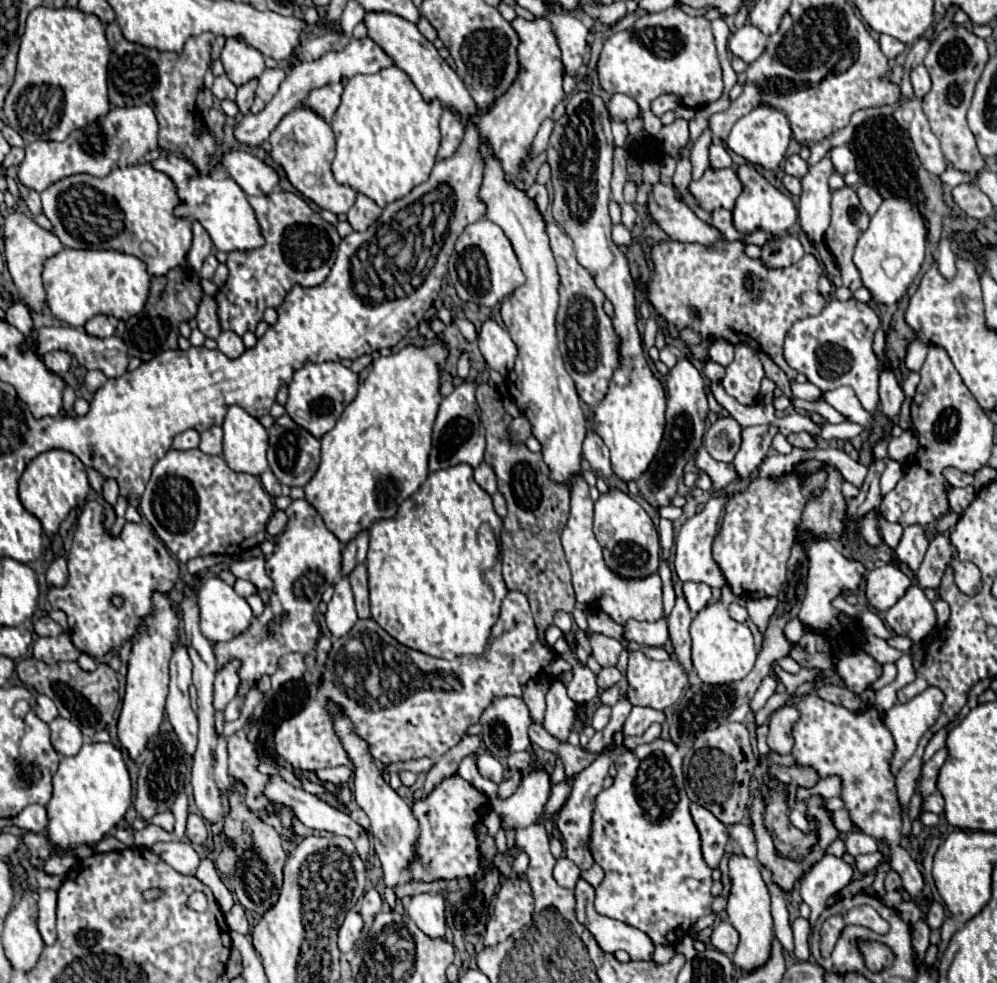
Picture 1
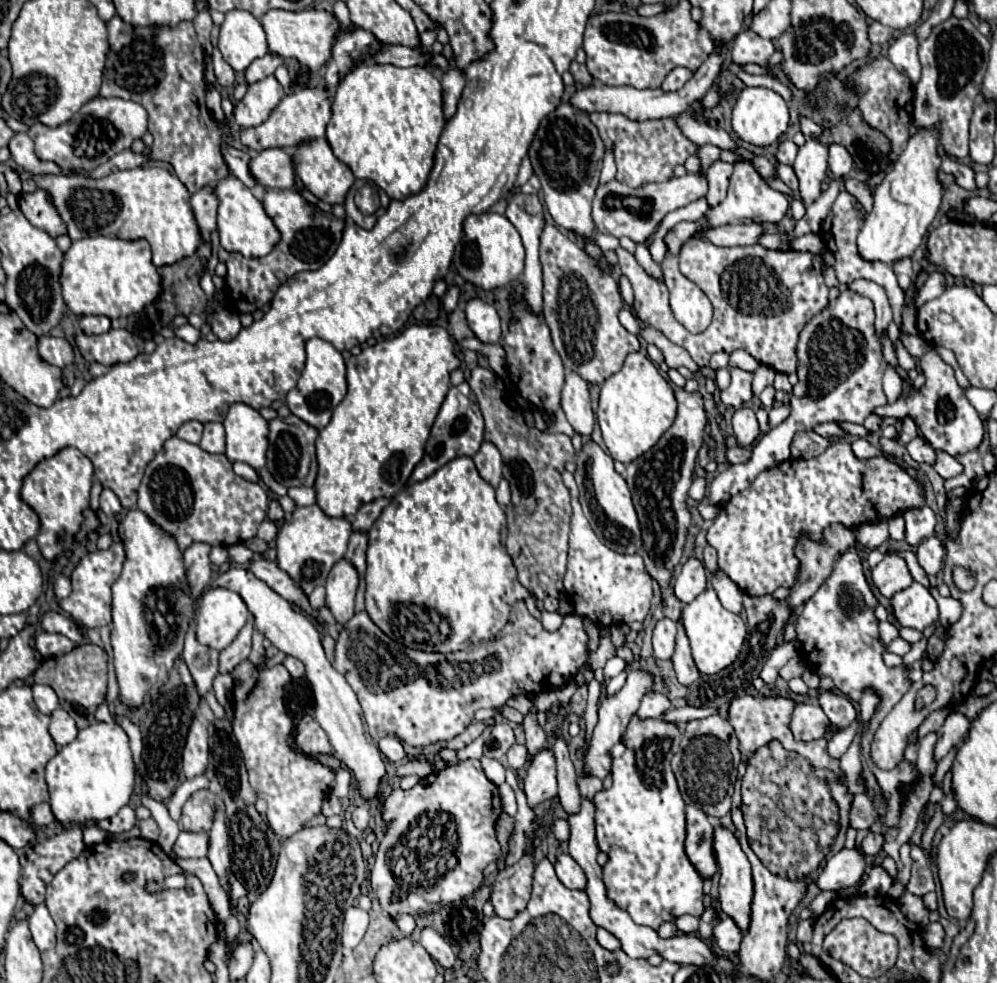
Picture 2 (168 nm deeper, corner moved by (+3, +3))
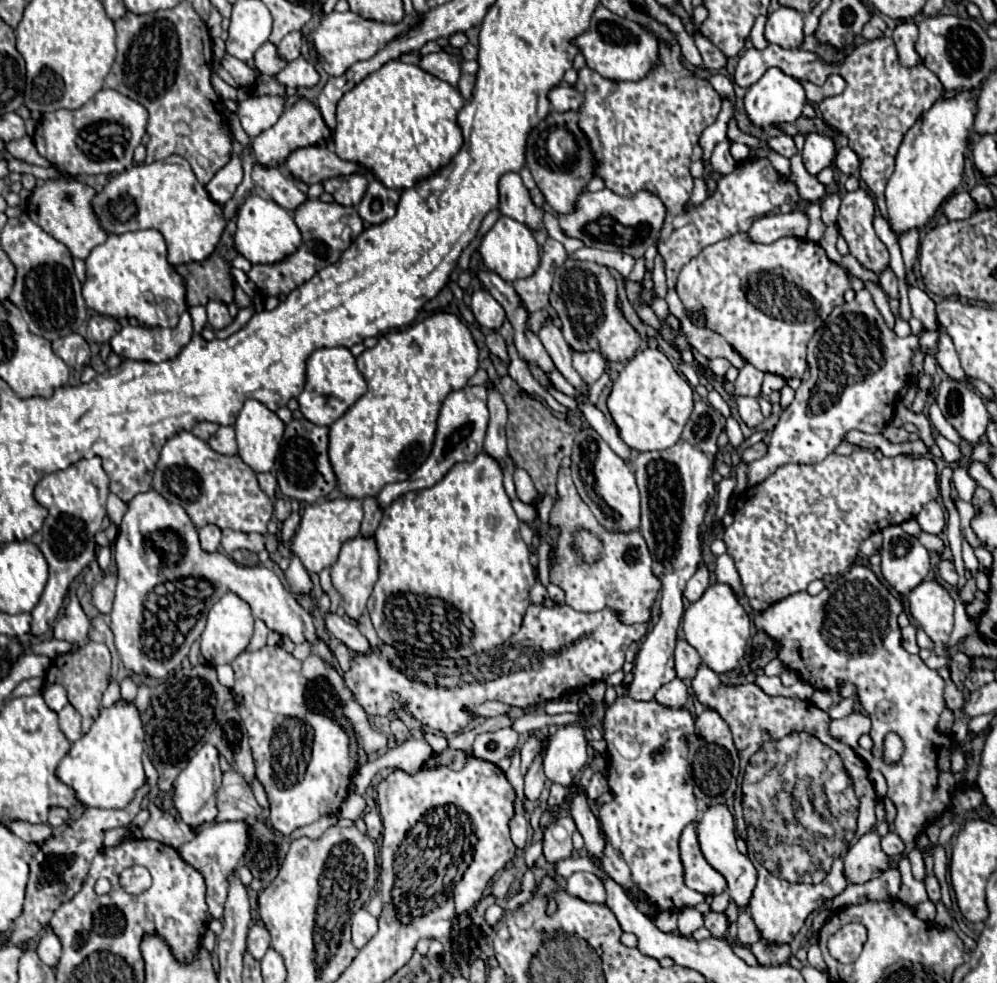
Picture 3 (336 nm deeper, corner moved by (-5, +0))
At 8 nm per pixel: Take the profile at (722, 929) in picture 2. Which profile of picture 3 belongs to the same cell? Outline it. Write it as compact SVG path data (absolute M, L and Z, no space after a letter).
M742 911L738 917L738 943L744 947L750 947L758 939L760 939L760 935L758 935L758 929L754 927L754 921L750 919L750 915L746 911Z

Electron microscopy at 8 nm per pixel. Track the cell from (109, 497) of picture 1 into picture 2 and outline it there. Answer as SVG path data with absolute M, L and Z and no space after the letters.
M104 488L104 490L102 490L102 494L100 494L100 508L102 508L102 512L104 512L106 516L110 516L110 518L114 518L116 514L122 512L120 500L118 500L118 496L116 496L110 488Z

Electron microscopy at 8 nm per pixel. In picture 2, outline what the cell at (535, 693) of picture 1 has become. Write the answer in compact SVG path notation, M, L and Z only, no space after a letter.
M534 710L530 714L524 716L524 730L526 730L526 748L528 748L528 754L534 756L538 754L542 748L546 748L546 732L540 728L540 724L536 722L536 716L534 716Z

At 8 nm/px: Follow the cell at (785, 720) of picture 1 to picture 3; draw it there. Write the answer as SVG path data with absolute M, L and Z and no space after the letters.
M850 713L844 719L832 719L828 725L828 731L834 739L838 739L850 747L856 747L858 737L870 731L870 719L860 713Z

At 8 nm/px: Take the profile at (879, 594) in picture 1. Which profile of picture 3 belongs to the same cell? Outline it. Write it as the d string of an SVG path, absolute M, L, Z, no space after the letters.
M900 525L886 527L882 535L882 575L900 595L906 595L928 575L928 551L918 543L916 537L904 533Z

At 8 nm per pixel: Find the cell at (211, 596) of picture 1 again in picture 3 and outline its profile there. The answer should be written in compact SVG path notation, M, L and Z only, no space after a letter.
M226 593L208 613L206 629L202 633L202 655L210 665L224 665L232 663L246 647L250 641L250 635L254 631L254 615L250 611L250 605L242 601L234 593Z

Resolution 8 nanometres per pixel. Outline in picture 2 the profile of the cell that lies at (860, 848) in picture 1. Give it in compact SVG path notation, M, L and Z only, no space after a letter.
M868 834L862 842L860 842L860 848L864 854L868 856L874 856L882 850L882 844L884 844L884 836L882 834Z

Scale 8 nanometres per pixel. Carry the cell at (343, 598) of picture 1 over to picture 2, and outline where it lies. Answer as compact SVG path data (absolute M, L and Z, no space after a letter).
M348 558L338 560L326 580L326 604L334 618L344 624L354 616L354 598L360 584L360 574Z

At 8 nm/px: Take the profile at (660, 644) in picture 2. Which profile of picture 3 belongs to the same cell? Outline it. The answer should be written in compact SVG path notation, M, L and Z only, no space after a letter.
M686 639L676 641L674 657L676 657L676 673L680 679L692 679L694 667L698 667L698 663L702 663L698 659L698 651L694 651L694 647Z

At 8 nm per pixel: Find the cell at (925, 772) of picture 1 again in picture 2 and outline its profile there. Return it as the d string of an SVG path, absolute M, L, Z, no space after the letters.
M956 710L950 712L946 722L942 724L942 728L936 732L938 734L938 742L934 748L936 760L942 760L948 754L948 750L962 740L962 736L968 732L968 728L970 728L970 720L962 712L956 712Z

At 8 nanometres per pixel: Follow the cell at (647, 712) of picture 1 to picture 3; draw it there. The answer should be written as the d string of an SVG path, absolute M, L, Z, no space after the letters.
M676 677L674 681L662 685L658 691L656 691L656 701L664 707L670 707L670 709L682 709L684 703L688 699L688 691L686 691L686 685Z

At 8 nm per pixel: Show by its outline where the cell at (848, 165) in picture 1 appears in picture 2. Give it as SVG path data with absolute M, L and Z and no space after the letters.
M830 144L830 156L828 156L828 168L832 172L832 176L836 180L844 178L853 167L853 158L846 148L842 148L840 144Z

